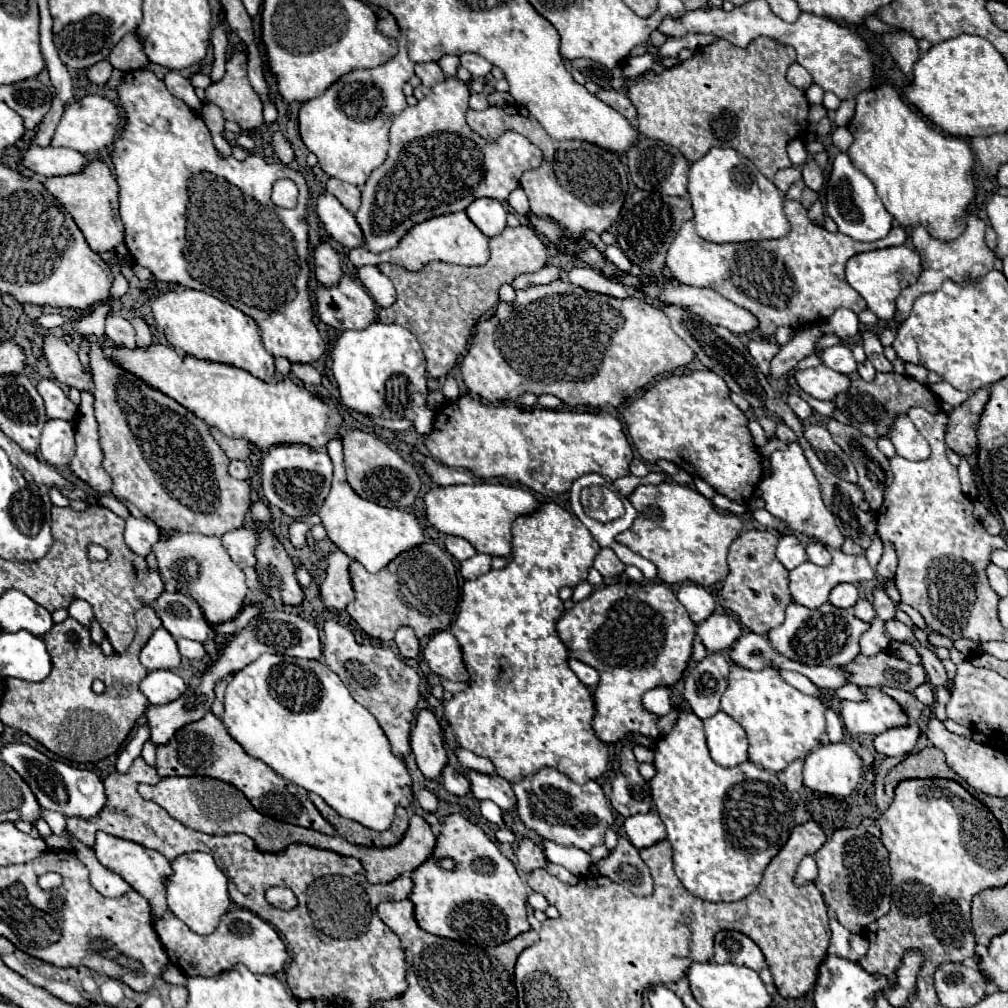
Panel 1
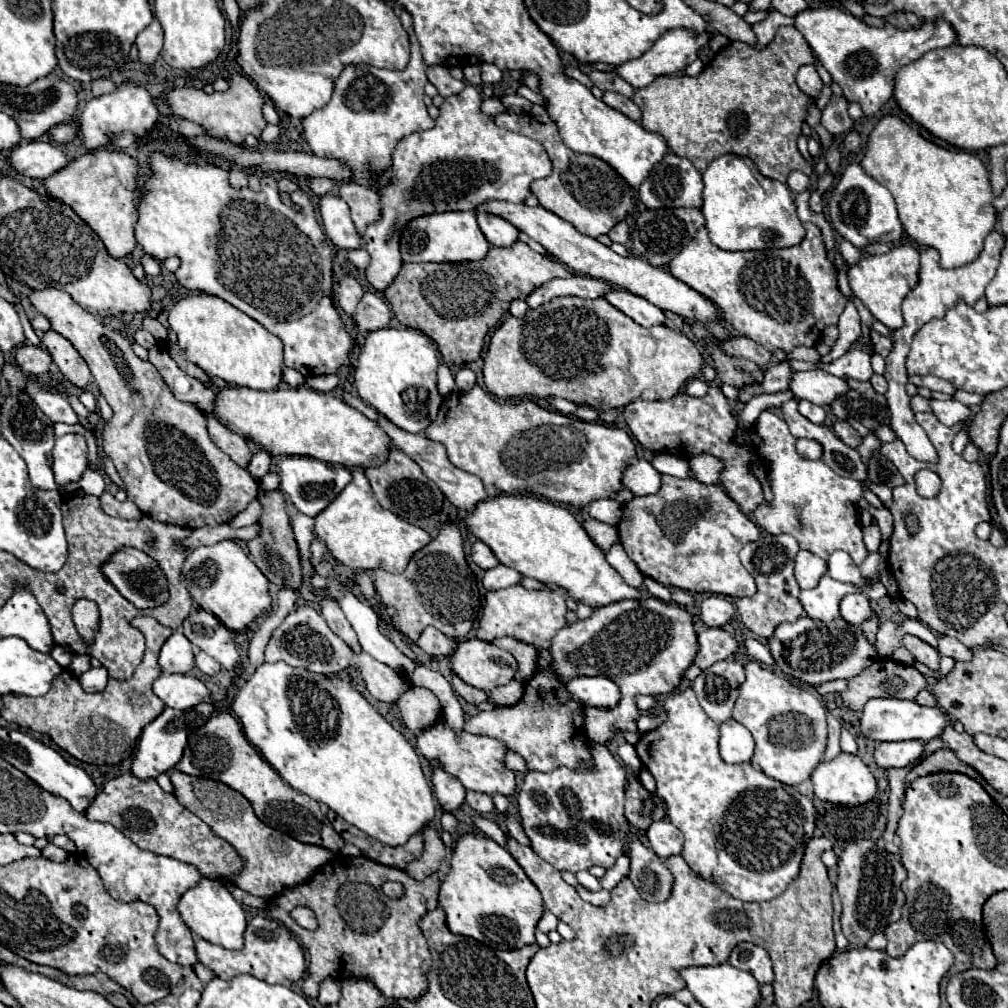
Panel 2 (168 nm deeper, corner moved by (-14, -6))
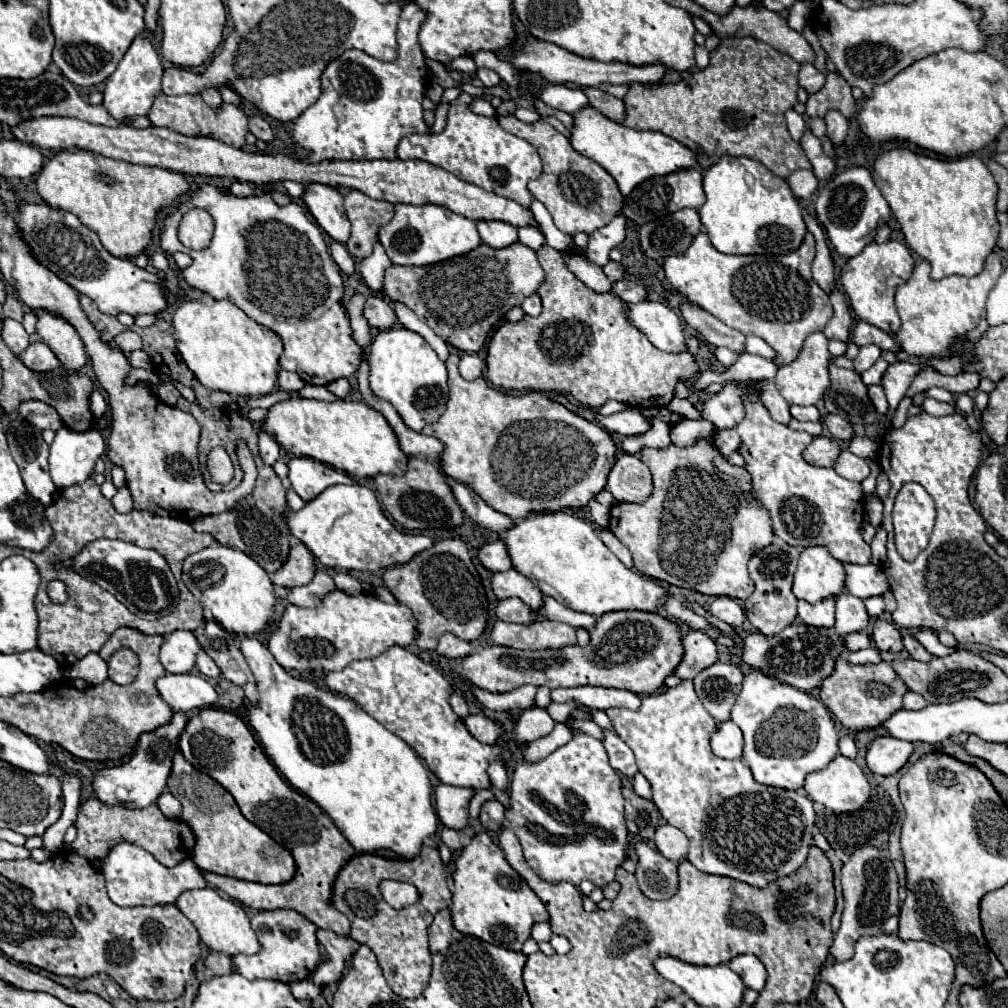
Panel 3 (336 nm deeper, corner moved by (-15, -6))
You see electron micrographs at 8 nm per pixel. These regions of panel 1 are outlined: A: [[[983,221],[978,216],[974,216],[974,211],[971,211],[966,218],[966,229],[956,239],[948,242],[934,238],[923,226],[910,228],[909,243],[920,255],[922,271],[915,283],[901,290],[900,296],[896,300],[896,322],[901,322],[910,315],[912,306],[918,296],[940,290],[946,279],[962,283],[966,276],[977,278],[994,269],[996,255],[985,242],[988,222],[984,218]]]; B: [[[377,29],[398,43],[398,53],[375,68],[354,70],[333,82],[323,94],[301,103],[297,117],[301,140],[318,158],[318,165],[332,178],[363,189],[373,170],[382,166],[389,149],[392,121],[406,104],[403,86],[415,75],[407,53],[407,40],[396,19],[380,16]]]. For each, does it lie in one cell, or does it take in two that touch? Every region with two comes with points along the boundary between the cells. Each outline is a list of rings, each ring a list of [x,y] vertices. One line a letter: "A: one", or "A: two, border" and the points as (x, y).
A: one
B: one

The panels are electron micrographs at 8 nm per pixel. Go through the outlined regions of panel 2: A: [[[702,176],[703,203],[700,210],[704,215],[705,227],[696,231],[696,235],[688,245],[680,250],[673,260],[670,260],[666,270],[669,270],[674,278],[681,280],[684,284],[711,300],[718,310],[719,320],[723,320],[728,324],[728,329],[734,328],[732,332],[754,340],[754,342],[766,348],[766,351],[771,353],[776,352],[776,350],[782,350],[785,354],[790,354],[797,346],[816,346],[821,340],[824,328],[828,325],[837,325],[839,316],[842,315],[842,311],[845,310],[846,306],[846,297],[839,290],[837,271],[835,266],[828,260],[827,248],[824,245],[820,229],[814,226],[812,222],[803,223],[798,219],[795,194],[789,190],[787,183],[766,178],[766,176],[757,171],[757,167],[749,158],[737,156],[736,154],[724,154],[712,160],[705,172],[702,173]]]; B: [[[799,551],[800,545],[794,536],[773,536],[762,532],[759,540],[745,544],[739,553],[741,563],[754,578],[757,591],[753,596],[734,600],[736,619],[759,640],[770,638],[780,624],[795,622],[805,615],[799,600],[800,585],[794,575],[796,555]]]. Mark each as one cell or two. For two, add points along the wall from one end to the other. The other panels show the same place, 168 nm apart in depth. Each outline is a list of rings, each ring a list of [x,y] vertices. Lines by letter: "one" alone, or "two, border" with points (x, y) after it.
A: two, border (803, 223), (805, 234), (795, 245), (748, 250), (722, 249), (709, 239), (705, 226)
B: one

